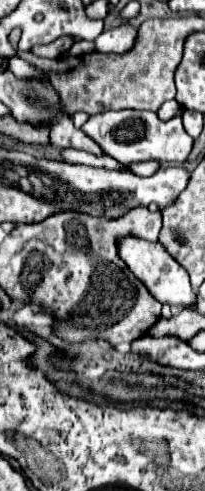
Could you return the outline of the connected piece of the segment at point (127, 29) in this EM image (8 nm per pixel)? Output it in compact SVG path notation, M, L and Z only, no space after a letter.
M127 23L104 30L95 39L95 49L103 53L125 53L135 44L137 33L138 29Z

